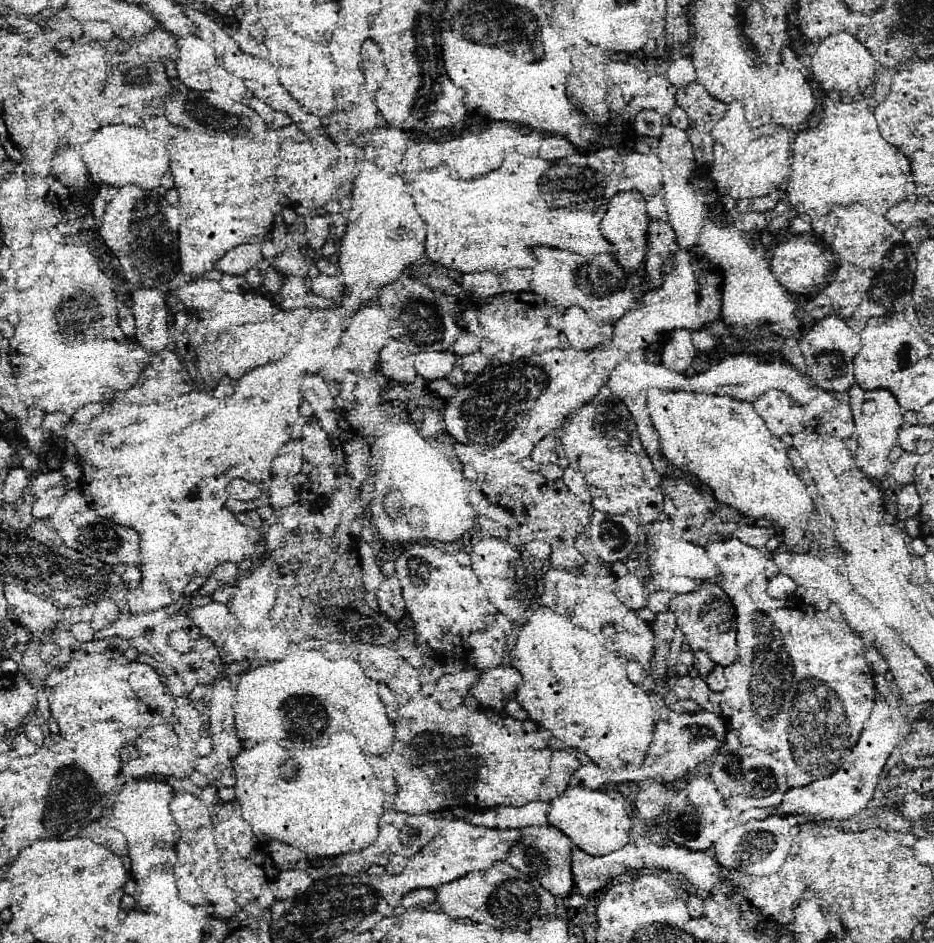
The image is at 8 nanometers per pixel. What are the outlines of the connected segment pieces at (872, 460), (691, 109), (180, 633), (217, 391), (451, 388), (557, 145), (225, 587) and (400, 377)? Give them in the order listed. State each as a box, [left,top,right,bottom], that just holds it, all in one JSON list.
[[848,384,902,478],[676,82,726,130],[166,628,192,654],[214,374,234,400],[434,378,458,400],[540,136,570,160],[212,584,232,604],[378,340,416,382]]

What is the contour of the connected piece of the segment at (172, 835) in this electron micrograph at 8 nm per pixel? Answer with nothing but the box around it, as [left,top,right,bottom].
[110,778,178,874]

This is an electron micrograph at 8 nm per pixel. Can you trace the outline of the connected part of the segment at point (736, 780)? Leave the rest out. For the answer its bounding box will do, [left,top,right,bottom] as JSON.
[712,732,790,814]

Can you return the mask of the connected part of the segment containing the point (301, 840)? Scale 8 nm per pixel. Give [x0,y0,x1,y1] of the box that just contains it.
[234,732,384,858]

